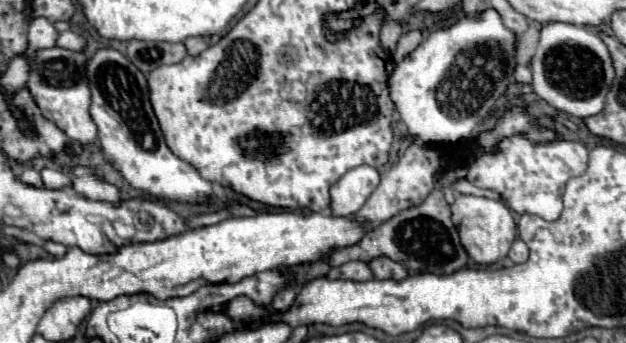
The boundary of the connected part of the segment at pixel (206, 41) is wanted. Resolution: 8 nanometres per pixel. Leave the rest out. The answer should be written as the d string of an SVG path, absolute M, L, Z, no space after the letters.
M198 36L198 38L188 38L188 40L184 42L184 46L186 46L186 50L188 50L190 56L198 56L200 52L204 52L204 50L210 46L210 38L202 38L202 36Z

